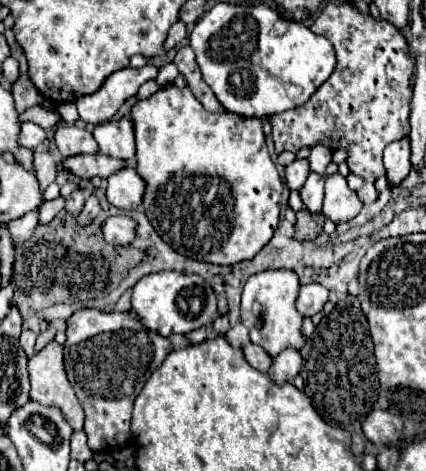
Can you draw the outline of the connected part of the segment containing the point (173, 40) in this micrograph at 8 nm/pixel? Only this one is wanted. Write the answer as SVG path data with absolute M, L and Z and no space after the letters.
M178 20L176 24L172 24L172 28L170 28L170 34L168 34L168 40L166 40L164 48L166 48L166 50L174 48L178 42L182 42L182 40L184 40L184 36L186 36L186 24Z

